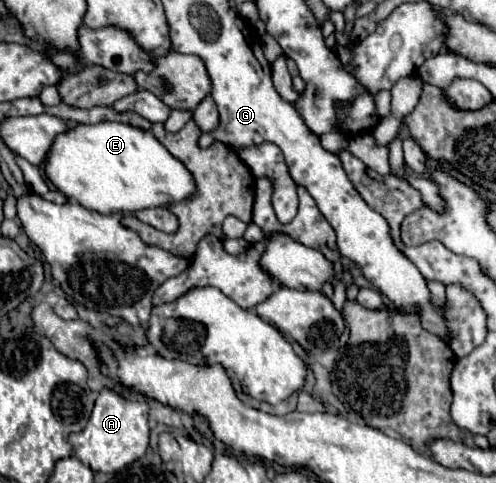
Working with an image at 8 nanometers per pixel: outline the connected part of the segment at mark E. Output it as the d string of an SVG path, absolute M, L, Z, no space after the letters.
M113 121L95 125L75 123L67 127L67 131L55 135L43 161L43 171L67 199L99 213L165 207L187 199L195 191L191 173L151 135L151 131Z

